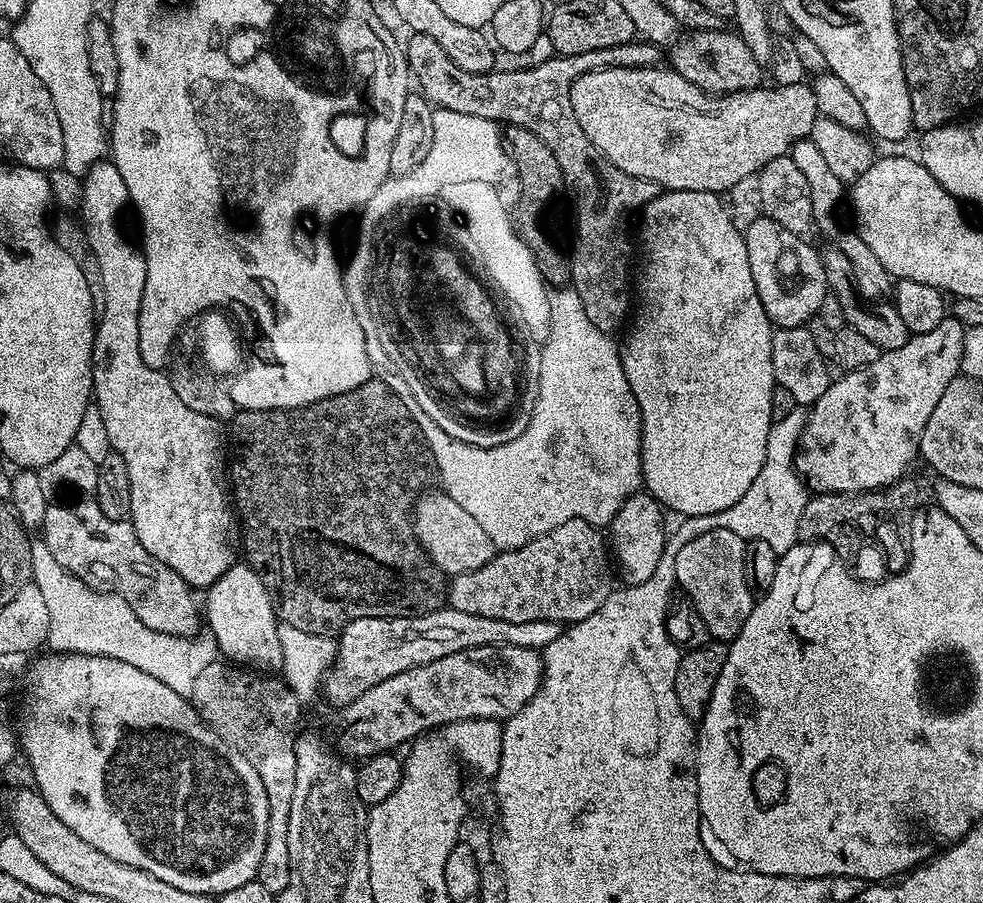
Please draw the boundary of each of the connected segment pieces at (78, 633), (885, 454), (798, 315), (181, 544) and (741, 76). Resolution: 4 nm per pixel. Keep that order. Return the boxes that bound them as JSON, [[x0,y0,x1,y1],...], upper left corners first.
[[31,539,218,697],[796,318,966,494],[743,214,830,328],[78,158,242,590],[671,30,762,94]]

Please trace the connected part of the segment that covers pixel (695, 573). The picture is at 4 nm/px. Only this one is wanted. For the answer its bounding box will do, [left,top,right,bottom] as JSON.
[676,528,754,642]

